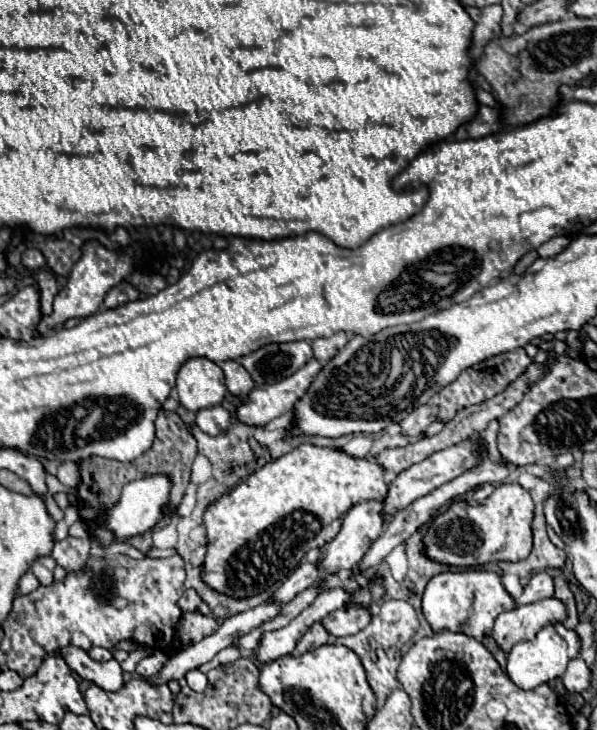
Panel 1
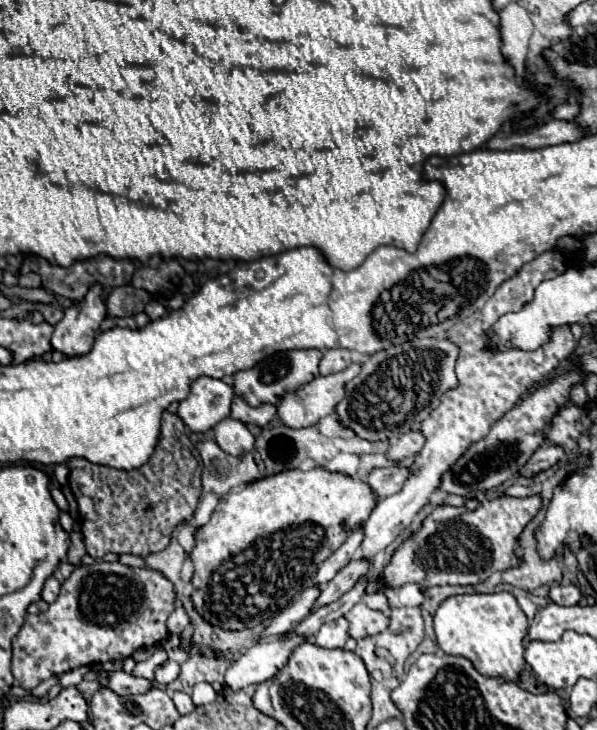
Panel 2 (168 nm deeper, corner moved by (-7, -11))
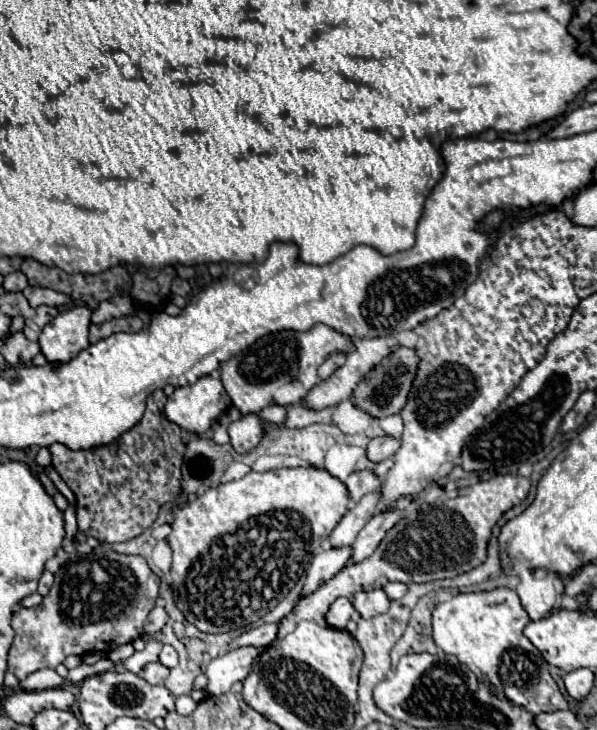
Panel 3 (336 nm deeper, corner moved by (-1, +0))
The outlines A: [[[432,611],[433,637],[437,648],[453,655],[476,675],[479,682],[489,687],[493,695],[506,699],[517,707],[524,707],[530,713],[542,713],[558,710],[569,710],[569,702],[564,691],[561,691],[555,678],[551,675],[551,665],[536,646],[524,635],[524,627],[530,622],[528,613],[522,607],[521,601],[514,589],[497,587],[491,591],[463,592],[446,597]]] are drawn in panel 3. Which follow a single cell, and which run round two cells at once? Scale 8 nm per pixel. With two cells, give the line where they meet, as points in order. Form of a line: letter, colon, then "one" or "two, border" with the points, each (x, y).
A: one

